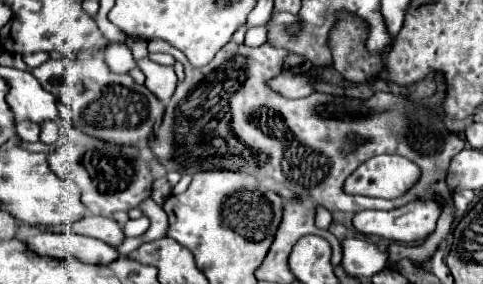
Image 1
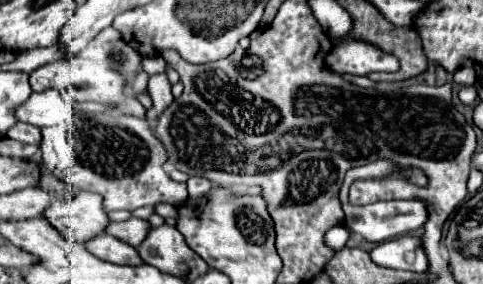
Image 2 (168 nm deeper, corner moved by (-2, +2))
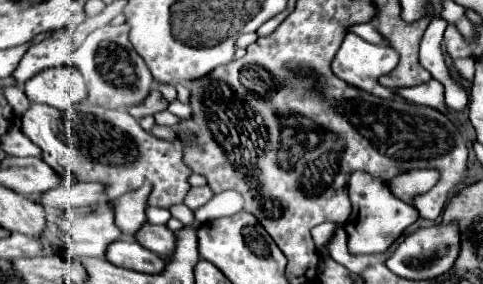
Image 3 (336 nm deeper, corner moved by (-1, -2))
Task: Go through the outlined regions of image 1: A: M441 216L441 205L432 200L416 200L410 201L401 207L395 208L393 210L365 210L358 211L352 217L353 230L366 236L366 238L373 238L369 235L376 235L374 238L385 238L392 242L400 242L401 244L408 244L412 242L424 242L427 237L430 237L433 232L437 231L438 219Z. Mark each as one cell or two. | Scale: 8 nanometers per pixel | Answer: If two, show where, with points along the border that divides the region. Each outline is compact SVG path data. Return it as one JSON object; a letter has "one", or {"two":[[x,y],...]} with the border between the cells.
{"A":"one"}

